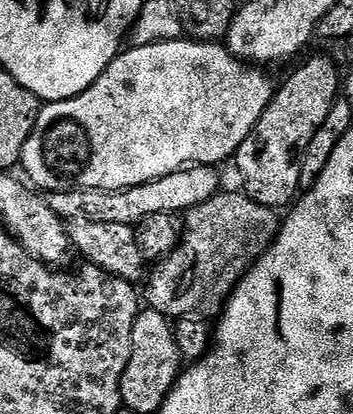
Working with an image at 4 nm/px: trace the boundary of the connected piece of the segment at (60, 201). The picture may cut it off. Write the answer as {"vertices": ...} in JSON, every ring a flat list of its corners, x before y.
{"vertices":[[206,164,184,166,178,168,173,174,165,174,165,178,150,180,136,188,122,188,119,192,101,188,69,188,50,193,46,201,50,208,67,222,82,218,135,226,140,220,149,218,149,214,166,212,186,214,192,208,201,206,201,202,209,202,209,198,213,198,221,191,219,171,218,167]]}

